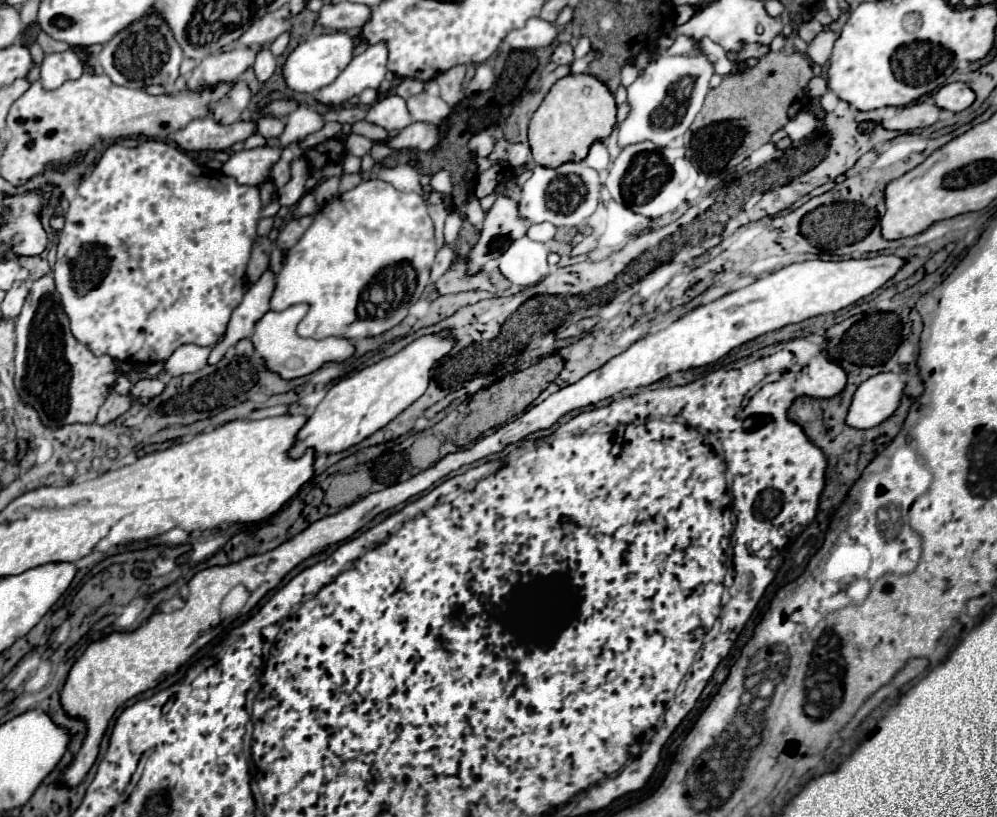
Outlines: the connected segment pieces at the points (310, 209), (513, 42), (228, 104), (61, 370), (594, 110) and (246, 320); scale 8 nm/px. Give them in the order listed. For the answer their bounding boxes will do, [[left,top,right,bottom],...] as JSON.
[[296,193,318,217],[504,17,558,49],[212,81,252,125],[14,275,118,429],[528,75,616,167],[208,271,274,365]]

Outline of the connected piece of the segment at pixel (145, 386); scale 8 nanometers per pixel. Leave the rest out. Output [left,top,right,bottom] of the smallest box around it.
[130,379,166,405]

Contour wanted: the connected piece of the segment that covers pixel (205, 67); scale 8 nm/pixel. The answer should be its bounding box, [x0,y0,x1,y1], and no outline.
[188,47,256,91]

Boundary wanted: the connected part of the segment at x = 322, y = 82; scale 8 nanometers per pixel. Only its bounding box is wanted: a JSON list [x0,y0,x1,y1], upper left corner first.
[284,31,354,93]

